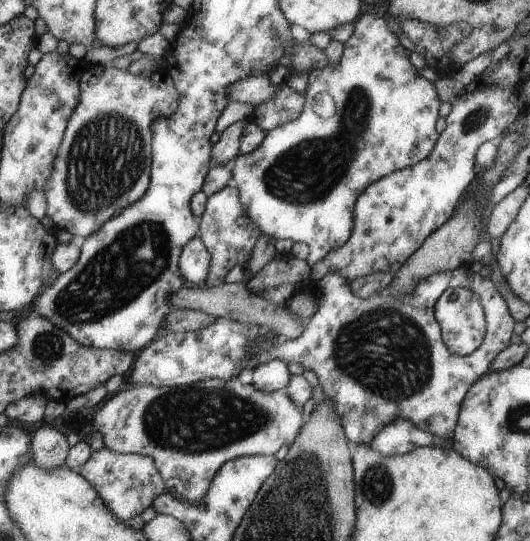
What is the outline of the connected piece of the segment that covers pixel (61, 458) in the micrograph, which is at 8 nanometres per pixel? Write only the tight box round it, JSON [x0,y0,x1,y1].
[32,424,69,470]

